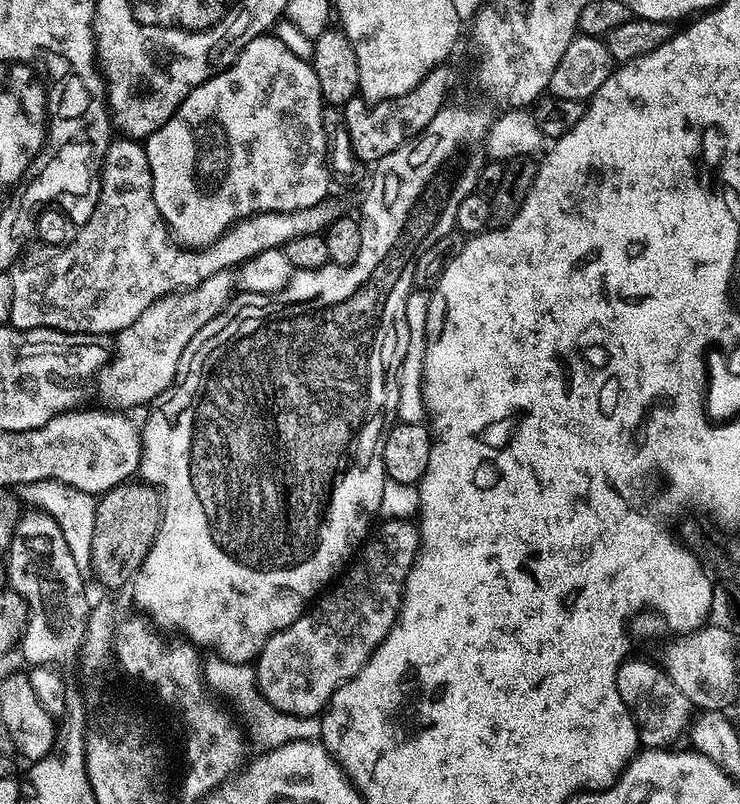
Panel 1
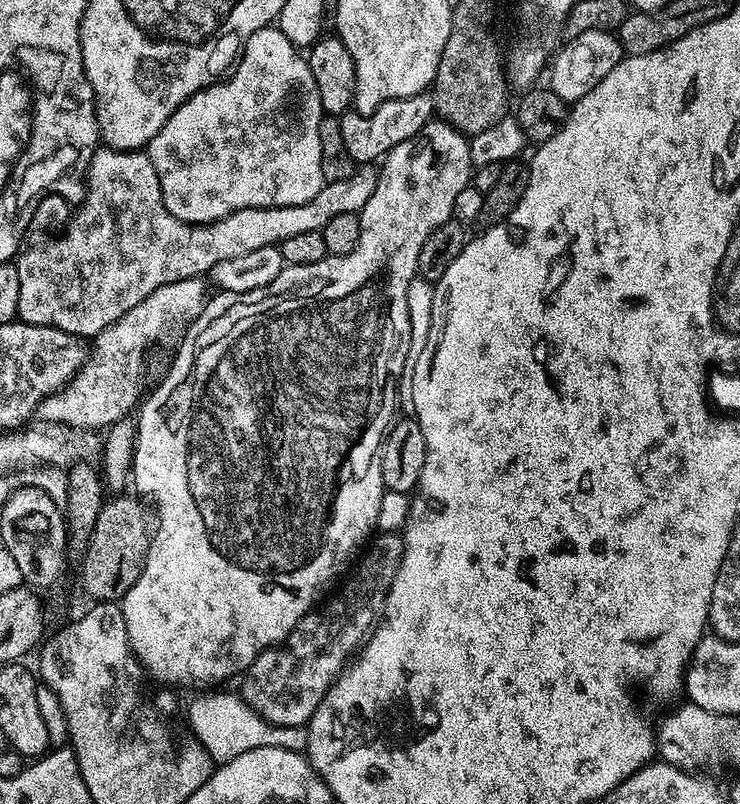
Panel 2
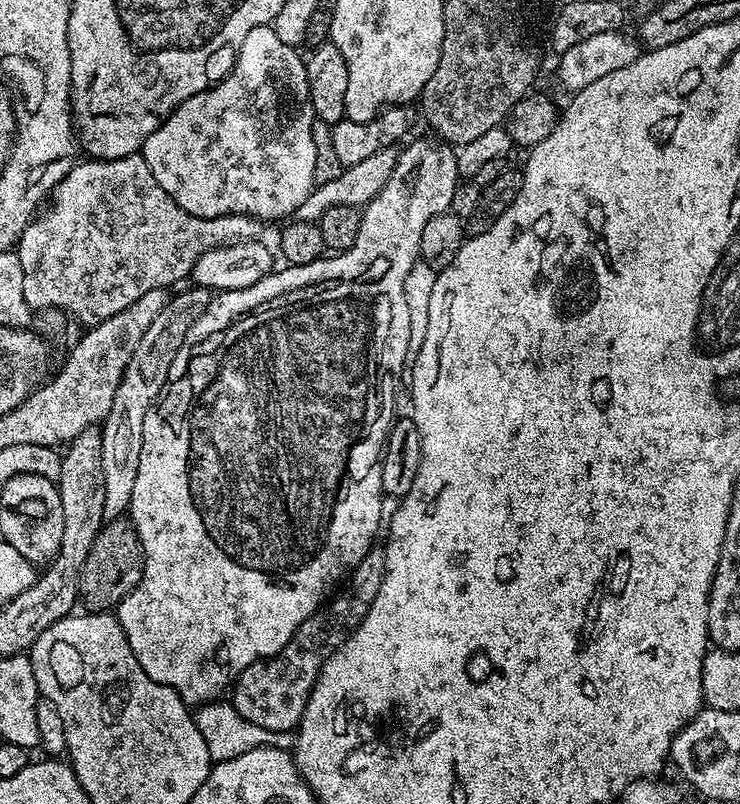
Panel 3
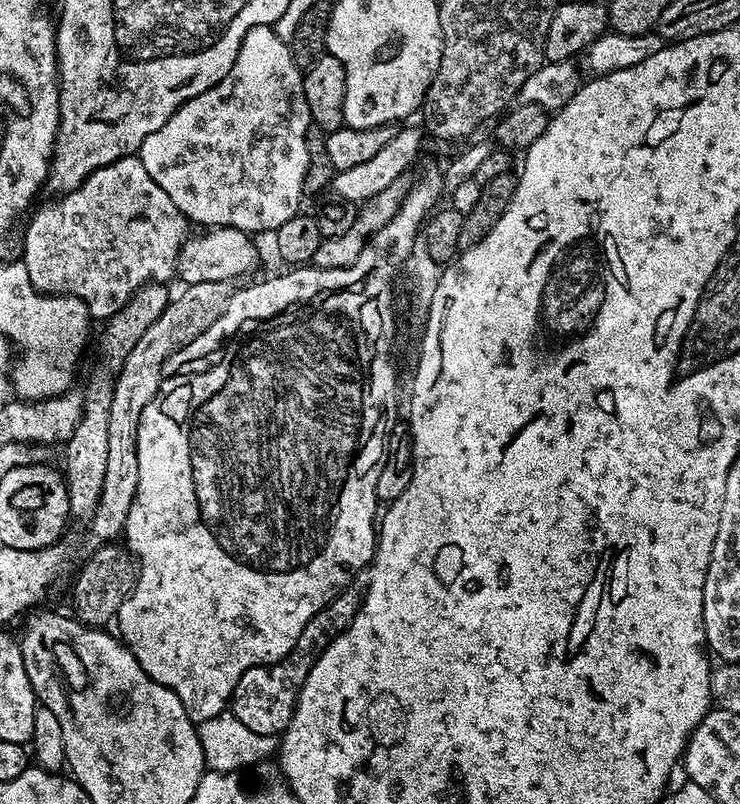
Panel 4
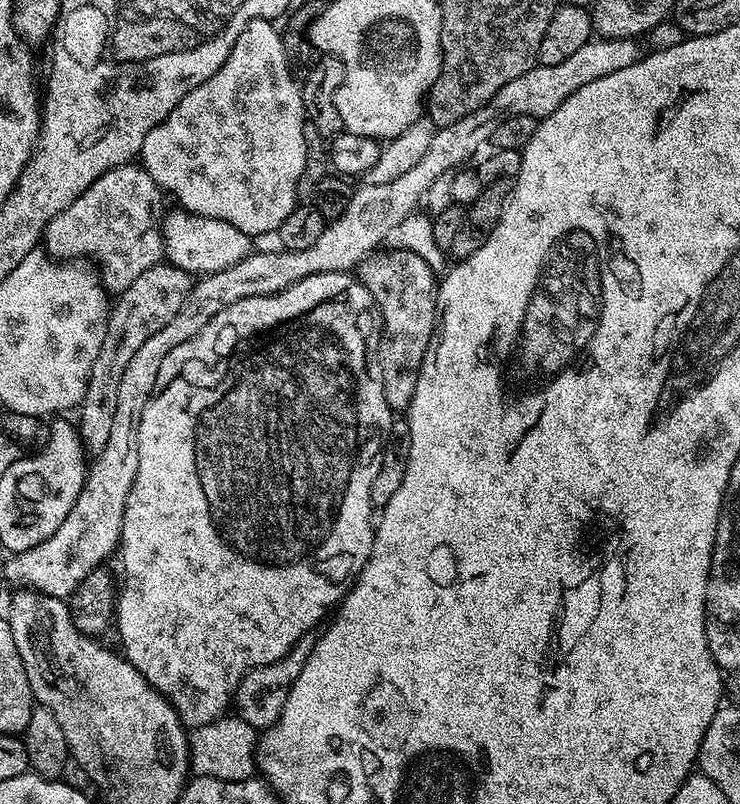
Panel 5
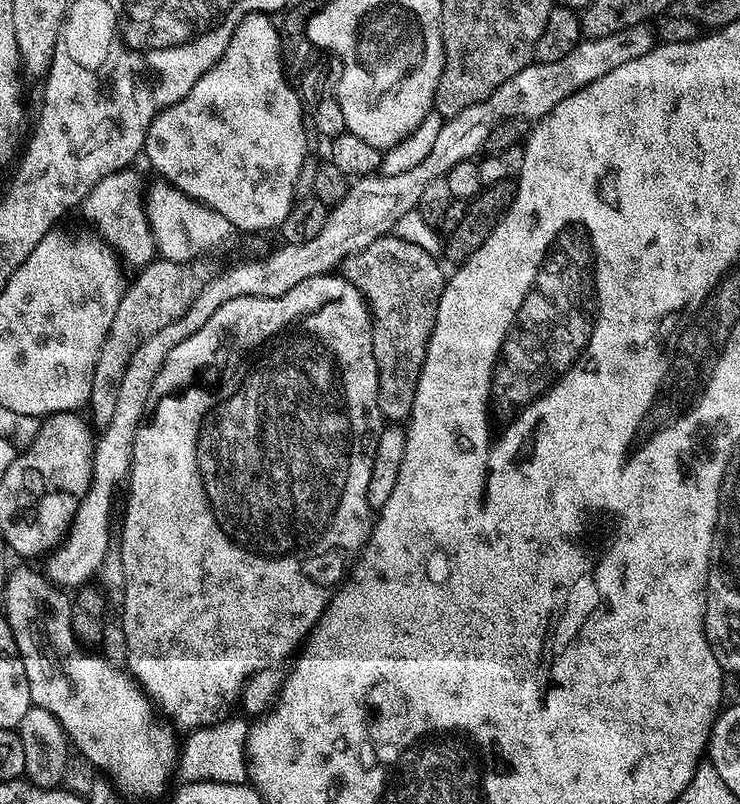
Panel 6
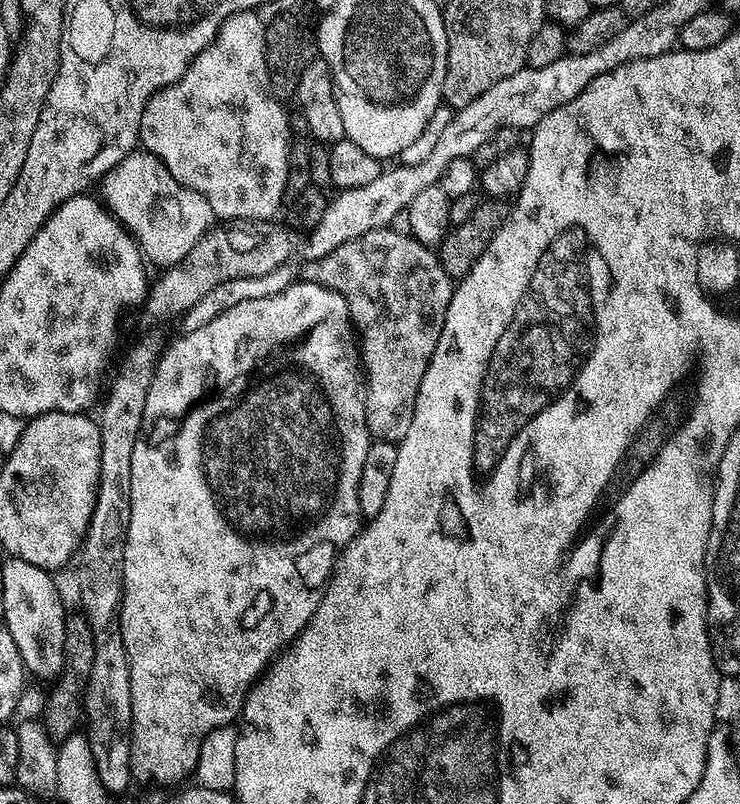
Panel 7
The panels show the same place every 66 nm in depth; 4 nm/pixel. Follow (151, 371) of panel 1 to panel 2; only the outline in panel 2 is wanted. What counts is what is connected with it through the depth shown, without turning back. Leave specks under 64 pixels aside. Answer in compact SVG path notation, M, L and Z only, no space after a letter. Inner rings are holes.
M193 278L158 286L150 298L138 302L138 306L134 306L134 310L124 314L118 322L106 326L91 341L88 359L76 371L72 381L37 406L35 419L45 424L65 424L85 430L107 430L125 419L128 411L137 407L142 396L140 379L144 376L148 347L171 324L188 326L199 318L210 296L209 285L204 285L204 282L203 279Z

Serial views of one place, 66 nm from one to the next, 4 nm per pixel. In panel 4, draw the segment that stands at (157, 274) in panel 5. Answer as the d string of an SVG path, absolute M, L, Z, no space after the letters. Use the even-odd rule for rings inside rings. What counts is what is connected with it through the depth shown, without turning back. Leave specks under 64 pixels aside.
M153 282L142 285L128 299L126 306L109 316L103 325L104 333L100 336L100 361L88 378L88 385L82 388L84 402L82 414L78 418L78 426L74 426L74 434L63 445L64 468L62 475L68 487L68 510L73 521L91 521L98 510L98 498L102 498L102 481L106 478L106 457L110 439L110 406L114 403L114 377L120 373L126 354L134 350L138 338L158 322L158 318L168 305L170 293L165 285Z

